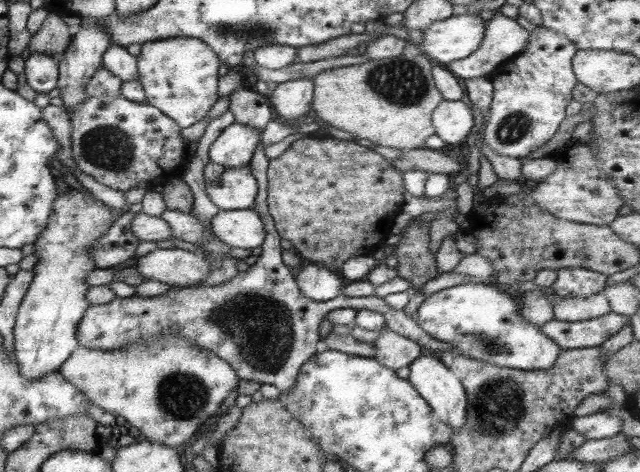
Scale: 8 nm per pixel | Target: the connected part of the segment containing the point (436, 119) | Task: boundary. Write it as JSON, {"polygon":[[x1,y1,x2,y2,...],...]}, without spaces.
{"polygon":[[460,100,441,101,430,116,436,134,445,145,464,146,465,138,473,128,473,115,465,103]]}

